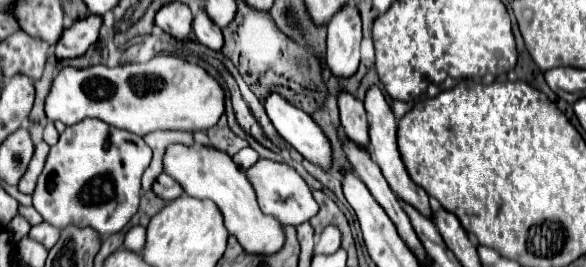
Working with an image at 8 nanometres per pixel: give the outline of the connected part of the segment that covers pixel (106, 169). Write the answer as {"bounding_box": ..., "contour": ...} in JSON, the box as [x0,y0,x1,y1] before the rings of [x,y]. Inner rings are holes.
{"bounding_box":[32,118,152,236],"contour":[[[88,118],[78,124],[68,126],[62,134],[56,146],[50,148],[50,154],[46,158],[44,170],[38,178],[36,190],[32,194],[32,204],[36,212],[44,218],[44,222],[64,228],[64,224],[80,224],[96,228],[102,236],[110,236],[120,232],[128,220],[136,214],[138,202],[140,202],[140,178],[142,172],[148,168],[152,158],[152,150],[144,144],[144,140],[132,132],[124,132],[120,128],[112,128],[110,124],[104,124],[102,120]]]}

